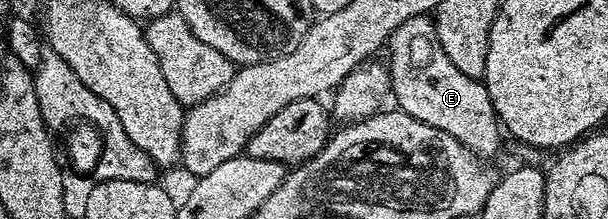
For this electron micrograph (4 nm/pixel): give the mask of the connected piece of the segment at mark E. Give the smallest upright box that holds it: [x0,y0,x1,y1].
[387,16,503,159]

